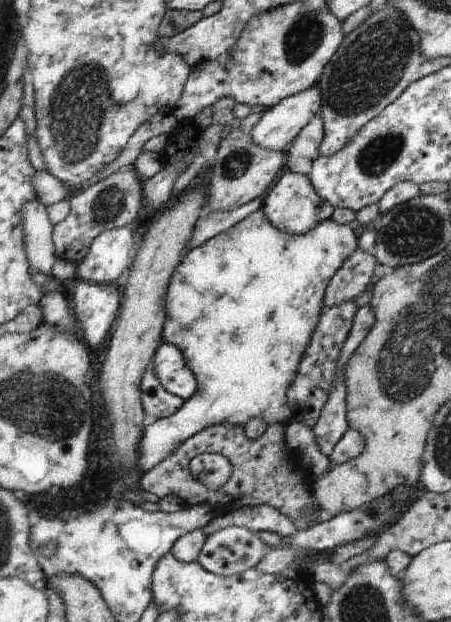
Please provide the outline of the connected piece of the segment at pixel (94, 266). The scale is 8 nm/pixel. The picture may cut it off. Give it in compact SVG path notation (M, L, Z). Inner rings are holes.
M129 225L104 231L92 241L88 255L77 265L77 275L80 275L85 282L116 284L124 271L133 265L136 255L136 243L134 243L133 231Z

